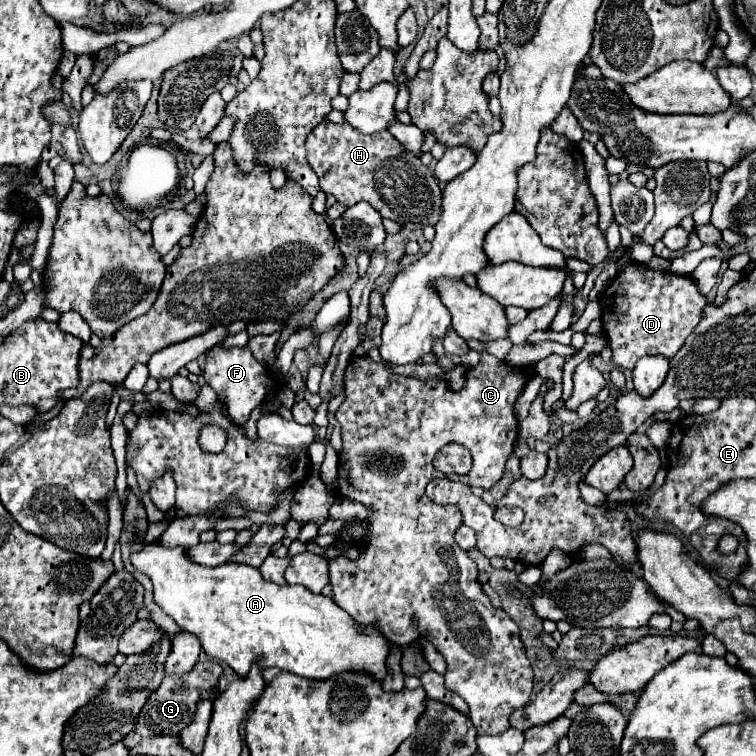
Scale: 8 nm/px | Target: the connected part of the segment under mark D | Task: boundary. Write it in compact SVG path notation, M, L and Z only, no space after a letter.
M635 261L619 271L619 277L603 291L599 303L603 309L603 335L613 351L613 363L633 369L645 355L673 357L701 321L707 297L689 275L655 271Z

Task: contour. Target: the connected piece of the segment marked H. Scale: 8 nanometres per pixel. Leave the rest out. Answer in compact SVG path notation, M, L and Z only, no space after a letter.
M327 121L327 123L319 123L319 127L315 127L315 131L309 133L309 137L305 141L305 149L307 149L307 161L319 177L321 191L335 195L335 199L341 205L351 207L359 201L367 201L381 213L381 217L397 221L407 231L423 229L427 225L435 227L439 223L441 211L443 211L441 209L443 195L441 195L437 177L415 155L411 155L409 151L403 151L401 143L389 131L379 131L379 133L367 135L367 133L357 131L349 123L337 125L337 123Z

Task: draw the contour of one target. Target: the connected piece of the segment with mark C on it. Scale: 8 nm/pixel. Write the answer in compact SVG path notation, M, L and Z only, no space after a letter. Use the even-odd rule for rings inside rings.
M481 355L481 363L469 369L467 385L461 393L451 391L451 387L443 379L419 381L413 377L395 375L383 363L375 363L369 357L359 357L351 361L345 371L347 397L337 409L337 421L343 435L337 493L351 501L371 505L375 513L367 519L371 531L367 539L369 545L363 549L359 559L331 561L329 575L333 601L337 601L337 605L345 609L359 625L375 625L383 633L383 637L401 647L407 647L411 641L417 639L417 635L425 635L445 657L445 687L465 699L477 735L499 735L509 729L509 723L504 723L508 722L506 718L512 711L526 706L530 701L533 671L519 637L519 627L505 611L497 611L489 603L487 595L477 583L477 565L467 557L463 549L459 549L453 539L455 527L461 525L459 511L449 505L439 507L431 503L425 495L425 485L433 477L443 475L435 471L431 461L447 443L461 443L473 455L471 471L467 475L449 475L451 479L487 490L503 477L505 463L513 453L517 435L517 417L513 405L525 383L527 377L523 375L523 369L515 369L491 355ZM411 617L417 619L417 627L411 627Z

